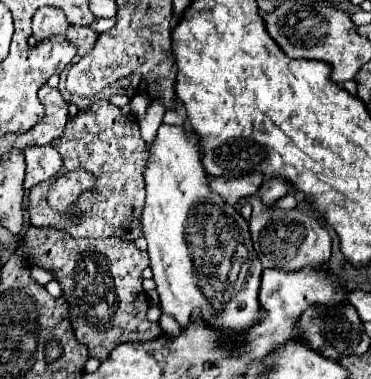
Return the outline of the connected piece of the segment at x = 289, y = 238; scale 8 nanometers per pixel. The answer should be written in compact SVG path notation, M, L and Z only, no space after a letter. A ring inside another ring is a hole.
M256 195L252 197L250 233L252 233L254 249L256 249L262 265L270 267L270 269L282 269L282 271L300 271L300 269L308 269L308 267L316 269L316 267L328 263L328 259L330 259L332 239L330 239L330 233L318 223L318 219L314 219L314 217L310 217L304 211L298 211L298 209L290 209L290 211L276 209L276 211L270 211L270 207L264 207Z

